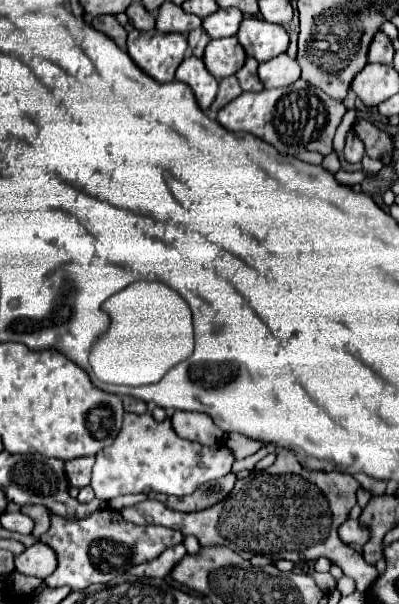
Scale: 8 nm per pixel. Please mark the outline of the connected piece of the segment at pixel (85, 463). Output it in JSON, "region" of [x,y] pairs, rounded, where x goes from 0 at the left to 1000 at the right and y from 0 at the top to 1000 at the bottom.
{"region":[[[223,755],[223,758],[188,758],[188,762],[163,765],[163,781],[168,781],[173,801],[188,805],[188,808],[218,805],[223,795],[228,795],[233,765],[238,765],[233,755]]]}

